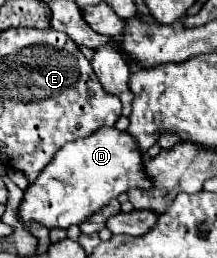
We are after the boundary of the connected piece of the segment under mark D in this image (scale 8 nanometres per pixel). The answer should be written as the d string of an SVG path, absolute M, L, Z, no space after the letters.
M102 127L86 139L70 141L54 155L50 165L46 165L24 193L18 215L22 221L38 221L48 229L68 229L70 225L78 225L120 193L134 187L150 189L152 181L146 177L142 165L142 151L134 137L116 127Z

